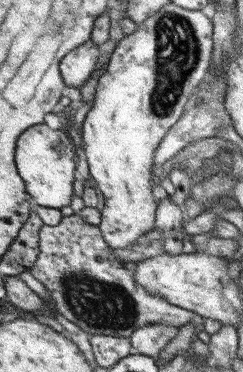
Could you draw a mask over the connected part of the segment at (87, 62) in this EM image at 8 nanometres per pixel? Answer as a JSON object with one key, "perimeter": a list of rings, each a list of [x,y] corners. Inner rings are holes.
{"perimeter":[[[88,41],[81,48],[69,53],[62,62],[62,74],[66,78],[67,86],[81,89],[92,79],[99,64],[101,49],[101,45]]]}

